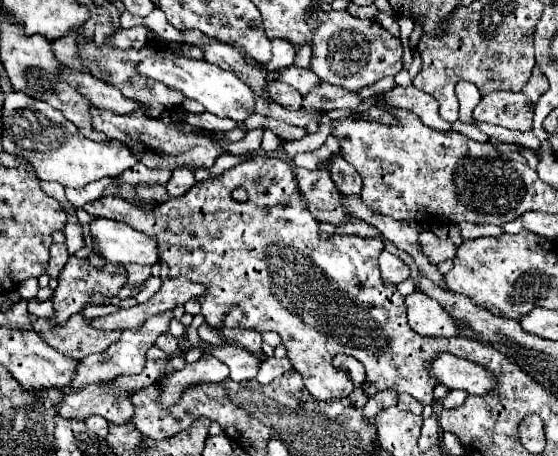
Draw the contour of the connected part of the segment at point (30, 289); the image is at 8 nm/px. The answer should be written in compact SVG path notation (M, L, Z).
M30 278L20 283L18 286L18 293L21 298L30 300L36 297L39 290L38 280L35 278Z

